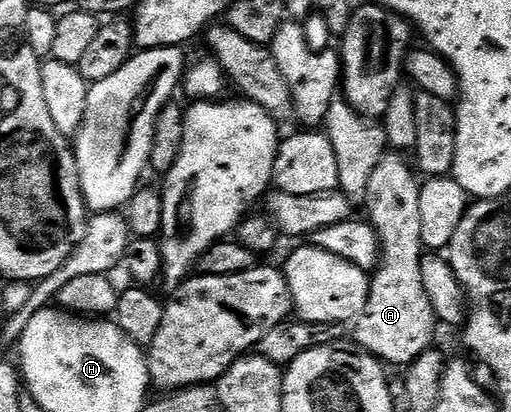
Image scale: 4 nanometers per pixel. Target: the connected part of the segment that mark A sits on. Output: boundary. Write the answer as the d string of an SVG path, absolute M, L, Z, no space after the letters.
M394 150L384 152L377 166L373 166L365 201L366 219L375 228L375 234L379 239L381 266L376 268L370 277L369 298L365 302L365 310L354 321L353 340L362 351L370 352L376 360L387 366L390 364L406 366L413 363L426 348L432 347L434 340L431 339L435 336L435 328L437 329L433 304L429 302L429 294L425 294L425 282L421 282L421 262L425 255L421 238L421 194L419 193L421 180L412 161L408 160L398 156Z

